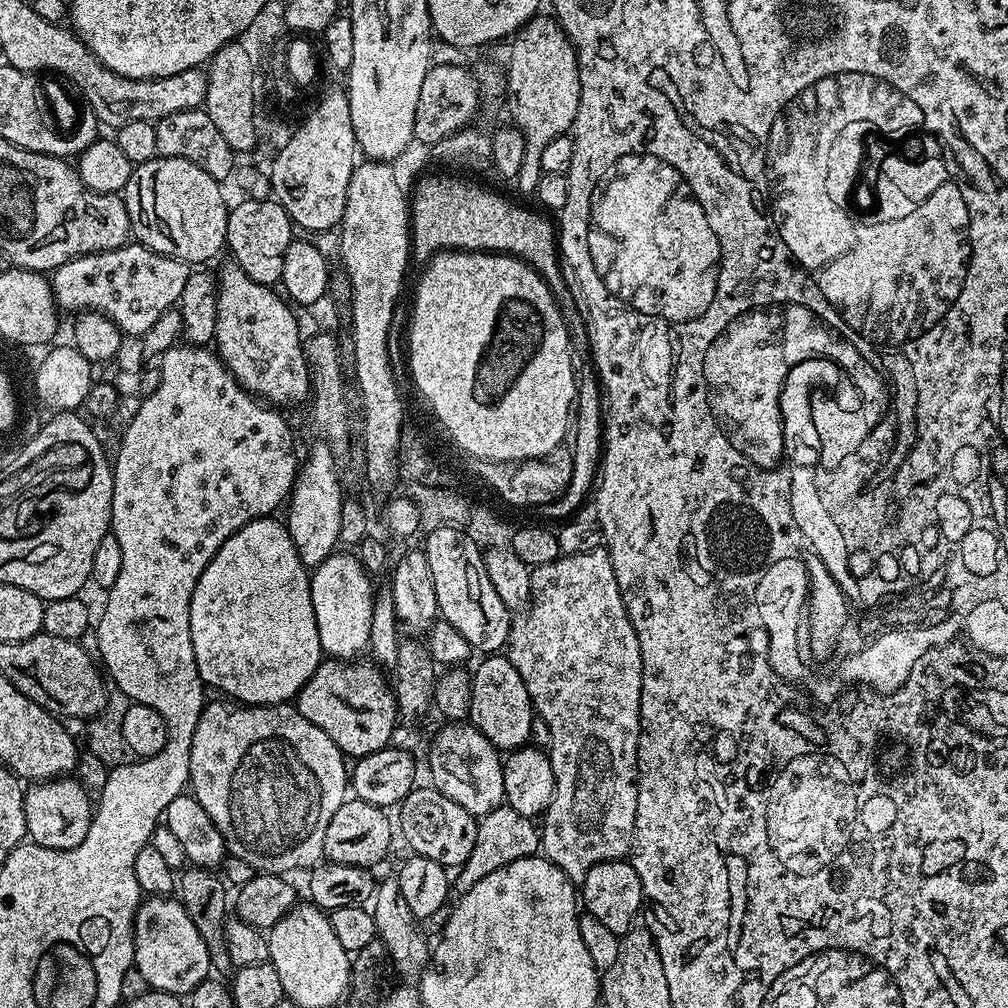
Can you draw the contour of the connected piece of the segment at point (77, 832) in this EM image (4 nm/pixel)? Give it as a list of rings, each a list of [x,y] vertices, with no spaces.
[[[57,778],[36,782],[25,791],[27,839],[38,846],[54,850],[70,850],[86,838],[94,811],[93,801],[88,792],[75,778]]]

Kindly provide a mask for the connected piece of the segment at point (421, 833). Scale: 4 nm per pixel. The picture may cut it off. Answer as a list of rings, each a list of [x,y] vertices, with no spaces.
[[[417,786],[412,789],[412,793],[405,798],[400,805],[400,824],[398,820],[398,828],[402,830],[402,834],[410,849],[415,855],[430,858],[440,865],[447,868],[459,868],[464,864],[466,858],[470,856],[474,850],[475,839],[477,838],[477,826],[479,821],[477,817],[470,814],[468,810],[462,808],[458,803],[453,802],[450,798],[446,798],[446,794],[442,794],[436,788],[431,786]]]

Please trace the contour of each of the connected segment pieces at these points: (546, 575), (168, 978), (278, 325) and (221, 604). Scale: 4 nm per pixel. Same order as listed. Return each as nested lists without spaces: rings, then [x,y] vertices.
[[[600,547],[590,554],[570,554],[560,556],[554,562],[546,562],[546,566],[532,569],[530,578],[532,599],[526,609],[526,614],[520,614],[513,619],[512,629],[508,632],[506,655],[522,674],[522,682],[526,682],[526,690],[532,699],[535,715],[541,716],[550,728],[550,755],[554,770],[554,798],[550,802],[547,812],[542,817],[542,831],[540,833],[540,847],[542,854],[562,874],[566,874],[574,882],[583,881],[584,876],[598,862],[607,860],[622,860],[629,855],[632,847],[632,835],[636,829],[636,811],[638,810],[638,773],[636,770],[636,751],[640,745],[640,695],[642,694],[642,658],[638,638],[634,634],[634,626],[628,617],[626,606],[622,602],[622,594],[618,590],[618,578],[614,578],[614,566],[608,557],[607,547]]]
[[[149,896],[136,912],[136,958],[134,966],[146,978],[149,989],[183,997],[191,994],[198,982],[209,979],[212,959],[202,942],[202,934],[190,922],[190,914],[179,899]]]
[[[227,262],[218,271],[216,289],[216,338],[214,351],[234,374],[243,388],[261,401],[272,406],[300,404],[310,396],[310,373],[304,358],[300,324],[296,321],[293,305],[279,291],[269,285],[254,282],[234,262]]]
[[[264,516],[260,520],[251,520],[246,526],[242,526],[234,534],[230,534],[230,538],[226,538],[226,542],[222,542],[222,546],[214,554],[214,558],[210,558],[210,562],[206,566],[206,570],[202,570],[202,574],[198,578],[198,586],[194,586],[194,594],[190,598],[190,638],[194,642],[194,658],[198,666],[198,674],[204,679],[205,685],[209,689],[221,688],[228,696],[233,696],[233,701],[239,702],[244,706],[263,706],[265,704],[282,704],[291,701],[302,690],[302,686],[306,686],[306,682],[316,672],[316,667],[322,663],[322,653],[320,651],[320,639],[318,638],[318,622],[314,618],[314,602],[310,602],[310,572],[305,568],[304,563],[298,558],[298,550],[294,550],[294,542],[288,533],[288,525],[283,519],[276,520],[272,516]]]

